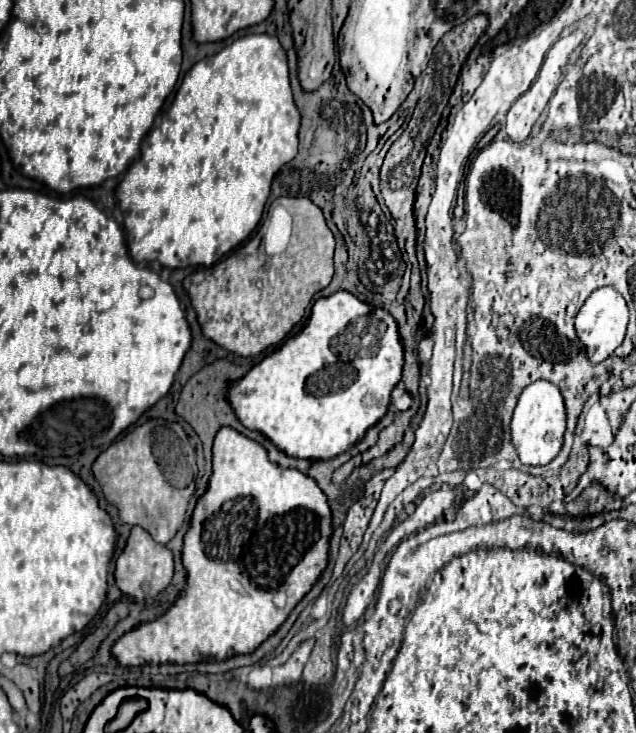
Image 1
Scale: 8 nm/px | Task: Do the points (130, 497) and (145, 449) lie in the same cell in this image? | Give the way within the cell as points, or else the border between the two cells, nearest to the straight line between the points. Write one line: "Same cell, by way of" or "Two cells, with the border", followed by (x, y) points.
Same cell, by way of (144, 475)

